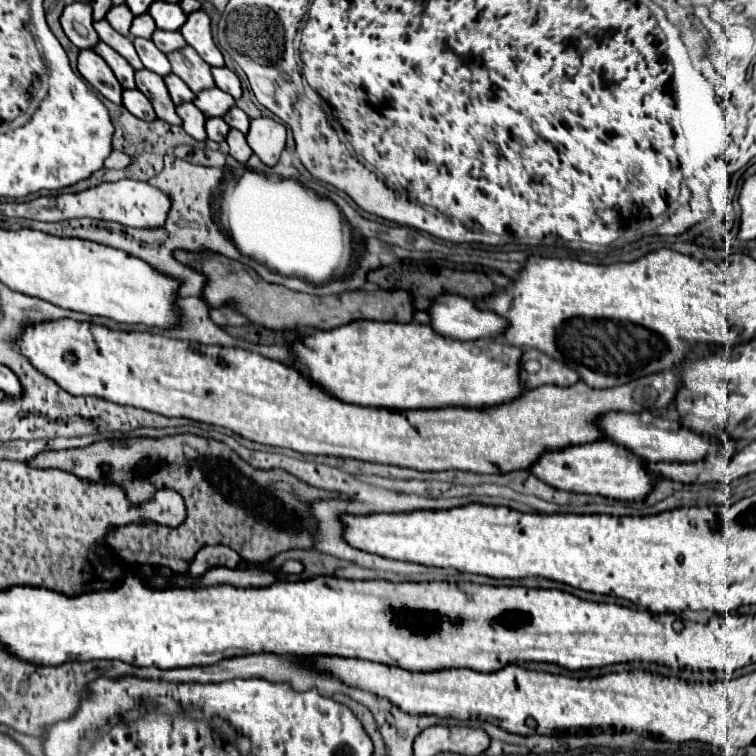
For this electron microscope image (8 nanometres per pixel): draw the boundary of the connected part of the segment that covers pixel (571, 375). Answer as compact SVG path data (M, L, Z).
M524 351L524 359L522 361L530 361L530 359L536 359L540 363L540 371L538 373L528 373L524 367L520 369L520 379L522 383L526 385L526 389L532 389L532 387L540 387L540 385L560 385L560 387L568 387L568 385L574 385L580 375L576 371L572 371L568 365L562 365L560 361L544 355L542 351Z

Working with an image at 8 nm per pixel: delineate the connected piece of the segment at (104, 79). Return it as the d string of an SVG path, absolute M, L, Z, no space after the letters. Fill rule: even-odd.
M82 49L78 55L78 71L80 75L106 99L112 103L122 103L122 85L114 77L108 63L94 51L94 49Z

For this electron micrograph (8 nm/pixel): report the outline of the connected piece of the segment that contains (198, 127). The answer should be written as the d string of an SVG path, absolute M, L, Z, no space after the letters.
M182 103L176 107L178 115L182 117L182 127L188 135L192 135L196 141L206 141L206 129L204 129L204 121L206 117L196 111L196 105L194 103Z

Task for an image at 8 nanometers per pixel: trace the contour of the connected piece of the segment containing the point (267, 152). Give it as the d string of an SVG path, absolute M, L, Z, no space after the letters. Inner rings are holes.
M268 117L252 119L246 139L248 139L248 145L252 147L252 151L266 165L276 165L280 159L280 153L284 151L284 145L286 145L286 127Z

